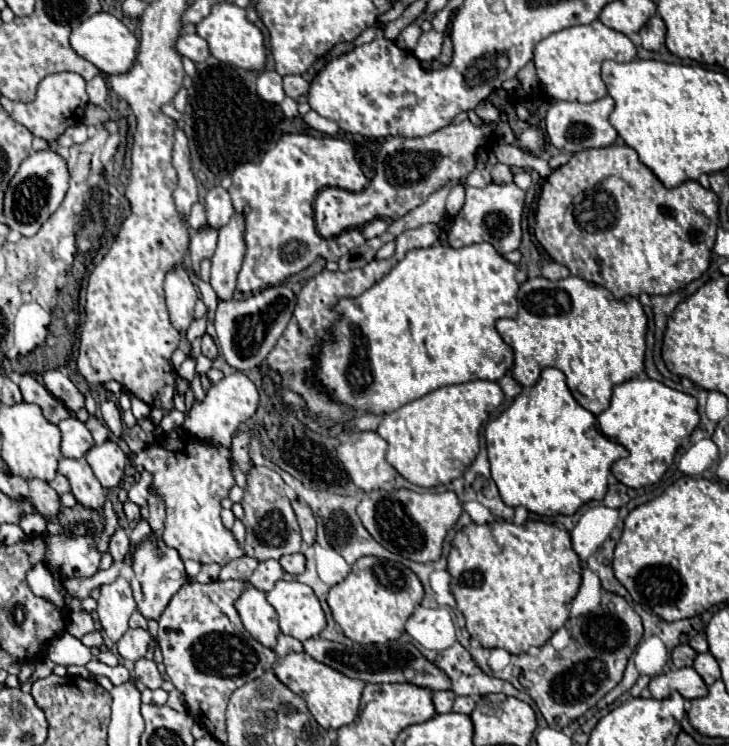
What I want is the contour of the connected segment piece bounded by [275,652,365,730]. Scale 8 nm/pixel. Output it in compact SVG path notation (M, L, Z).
M305 652L283 656L279 666L275 668L275 676L291 692L295 692L299 698L305 700L309 712L313 714L313 718L317 720L317 724L321 728L337 730L341 726L347 726L347 724L351 724L355 720L355 716L359 712L359 698L361 698L365 682L341 676L341 672L337 672L333 668L329 668L325 664L317 664L317 660L313 660Z

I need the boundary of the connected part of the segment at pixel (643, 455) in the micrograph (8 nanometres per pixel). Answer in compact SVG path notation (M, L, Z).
M633 378L613 388L611 404L597 416L597 424L607 438L613 438L629 450L625 460L617 460L613 464L613 476L625 486L641 488L655 484L665 474L681 442L689 438L699 424L697 400L657 380Z

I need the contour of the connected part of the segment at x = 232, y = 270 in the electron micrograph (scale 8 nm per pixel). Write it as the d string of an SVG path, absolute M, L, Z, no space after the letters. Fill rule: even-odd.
M235 214L233 220L219 230L217 250L211 256L211 286L217 294L217 300L233 298L243 254L243 218Z

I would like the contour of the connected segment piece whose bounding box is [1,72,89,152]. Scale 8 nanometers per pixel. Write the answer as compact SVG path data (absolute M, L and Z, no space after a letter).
M61 72L47 76L39 82L37 96L33 102L13 102L5 96L1 96L1 106L9 112L9 116L29 128L29 132L37 138L43 138L49 142L49 150L59 150L59 136L73 124L77 124L89 104L89 96L85 92L85 80L73 72Z

